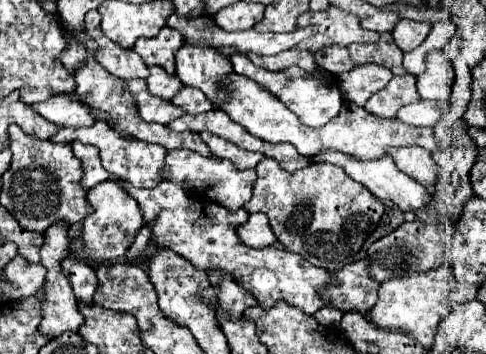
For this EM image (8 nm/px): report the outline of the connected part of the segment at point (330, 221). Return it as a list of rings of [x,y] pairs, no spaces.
[[[263,158],[255,170],[257,182],[253,186],[253,198],[245,202],[243,208],[247,212],[265,212],[277,240],[287,250],[329,272],[337,272],[355,260],[355,254],[383,216],[383,202],[363,184],[351,180],[341,166],[317,162],[295,174],[287,174],[279,170],[275,160]]]

